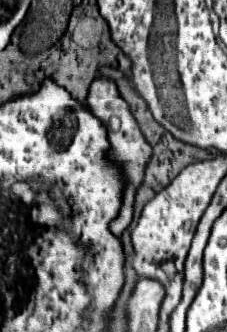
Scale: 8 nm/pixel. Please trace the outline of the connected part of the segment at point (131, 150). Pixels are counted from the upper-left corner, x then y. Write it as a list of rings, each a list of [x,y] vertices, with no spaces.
[[[96,77],[88,89],[88,97],[86,97],[86,103],[90,107],[90,111],[100,117],[106,127],[108,127],[108,139],[112,143],[112,151],[110,151],[110,159],[112,161],[118,161],[126,171],[128,175],[128,187],[124,189],[124,203],[122,203],[122,211],[120,215],[110,223],[110,231],[114,235],[122,235],[126,231],[126,227],[132,223],[132,215],[134,215],[134,199],[136,199],[136,189],[140,187],[140,181],[144,181],[144,169],[152,157],[152,147],[150,143],[144,139],[134,115],[130,113],[130,107],[128,103],[120,97],[118,89],[116,89],[116,83],[108,77]]]

